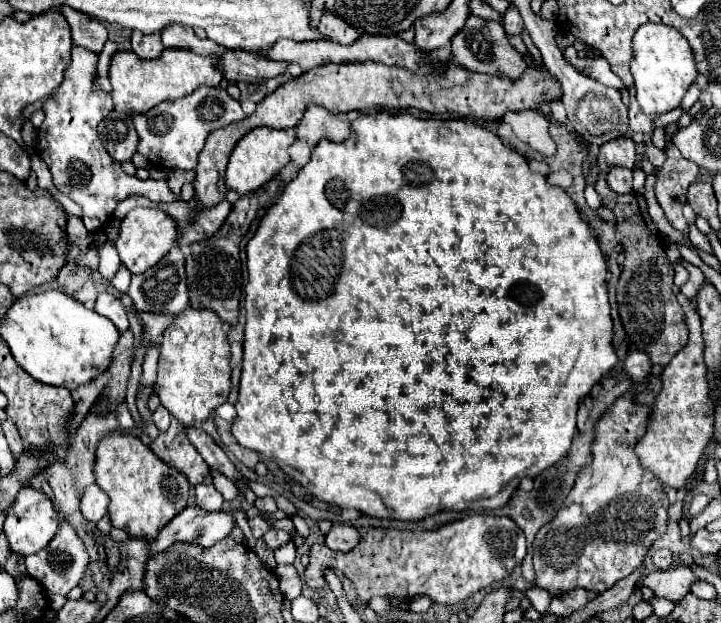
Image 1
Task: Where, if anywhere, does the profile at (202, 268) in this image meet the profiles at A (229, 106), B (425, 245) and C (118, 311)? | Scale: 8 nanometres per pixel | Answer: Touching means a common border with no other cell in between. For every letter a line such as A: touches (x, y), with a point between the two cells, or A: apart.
A: apart
B: touches (273, 200)
C: apart

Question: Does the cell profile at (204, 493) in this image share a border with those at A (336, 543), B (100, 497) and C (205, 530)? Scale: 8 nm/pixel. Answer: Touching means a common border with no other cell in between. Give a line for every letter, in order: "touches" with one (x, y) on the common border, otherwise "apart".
A: apart
B: apart
C: touches (206, 510)

